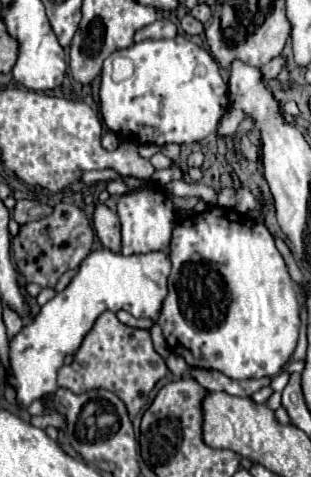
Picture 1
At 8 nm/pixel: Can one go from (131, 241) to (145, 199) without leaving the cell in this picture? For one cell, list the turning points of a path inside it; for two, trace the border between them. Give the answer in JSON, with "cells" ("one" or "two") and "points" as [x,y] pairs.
{"cells":"one","points":[[141,222]]}

